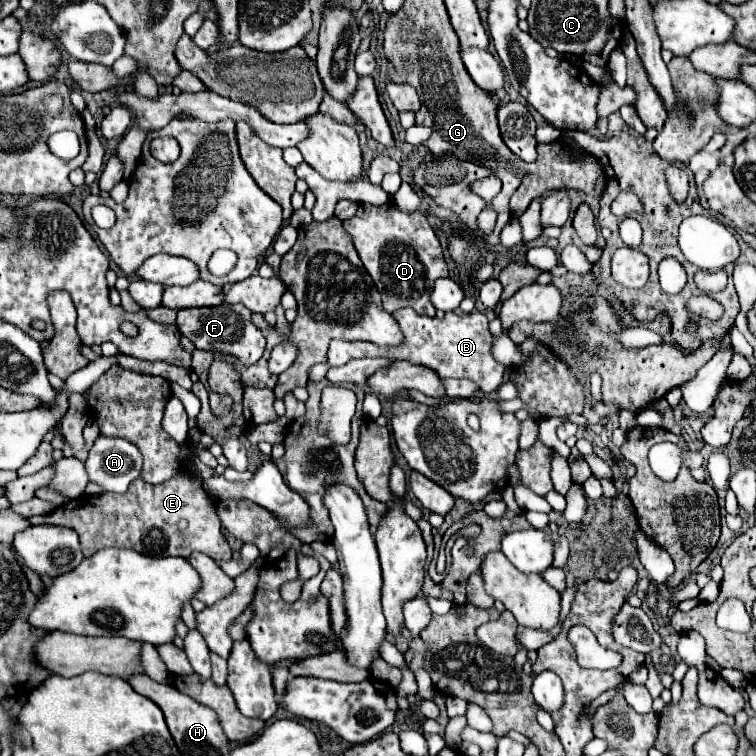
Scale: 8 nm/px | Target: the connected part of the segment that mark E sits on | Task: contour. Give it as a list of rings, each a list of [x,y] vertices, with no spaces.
[[[175,475],[161,485],[149,485],[135,479],[123,495],[81,495],[55,511],[29,519],[31,525],[51,523],[77,531],[85,557],[95,555],[105,547],[127,547],[149,557],[185,557],[193,551],[205,553],[211,559],[231,559],[229,543],[221,531],[221,523],[215,513],[215,501],[203,491],[201,485],[189,475]]]

